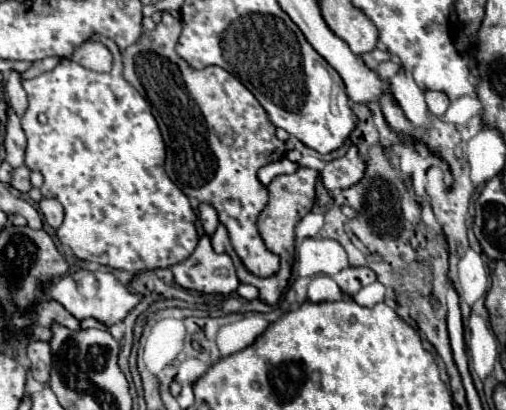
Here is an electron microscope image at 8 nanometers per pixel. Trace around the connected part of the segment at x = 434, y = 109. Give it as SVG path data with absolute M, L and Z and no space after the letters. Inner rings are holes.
M427 89L427 91L425 91L425 101L427 101L429 111L431 111L433 115L437 115L437 117L445 115L445 111L447 111L449 105L451 105L447 93L443 93L443 91L429 91L429 89Z

